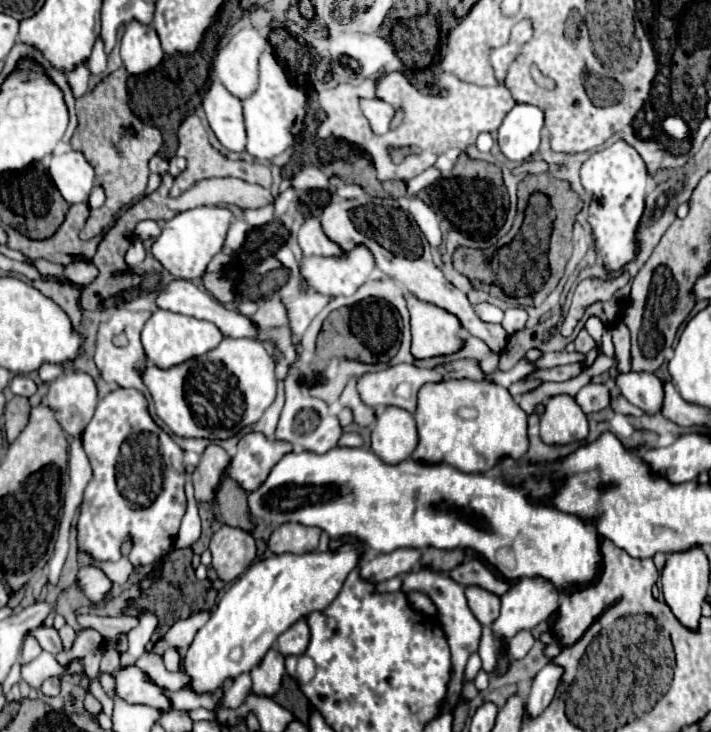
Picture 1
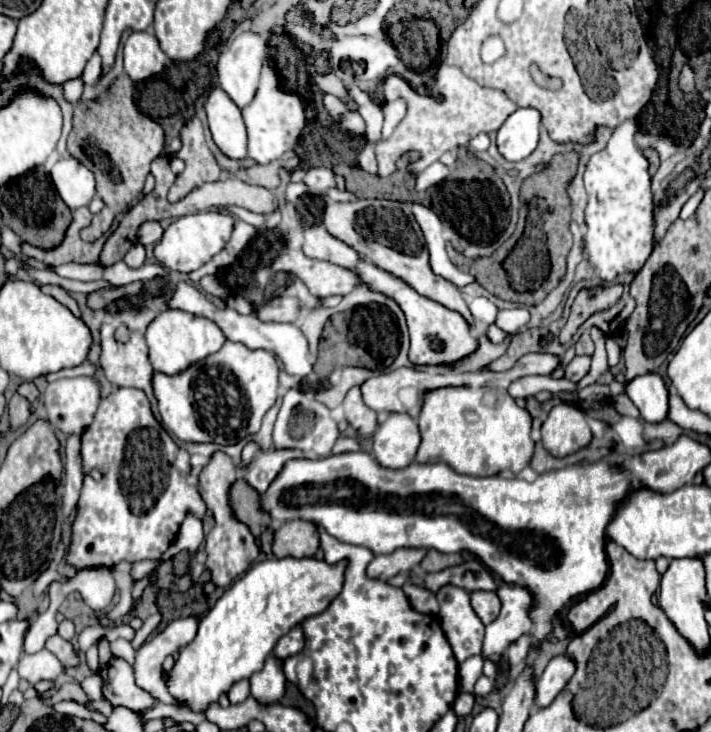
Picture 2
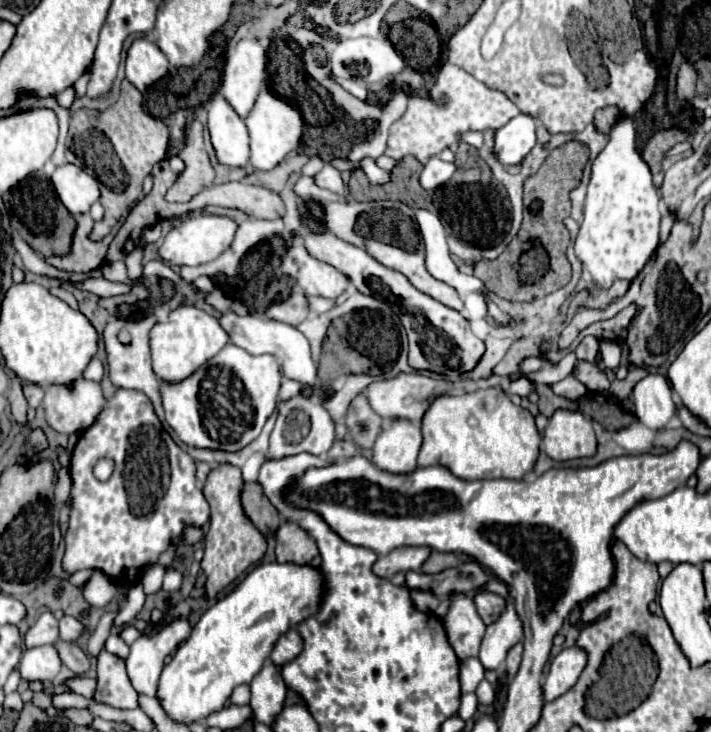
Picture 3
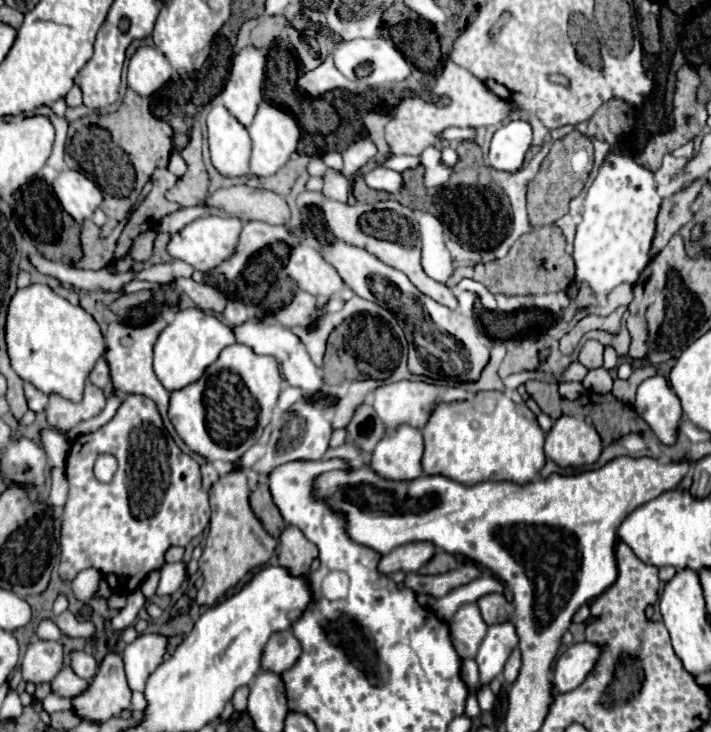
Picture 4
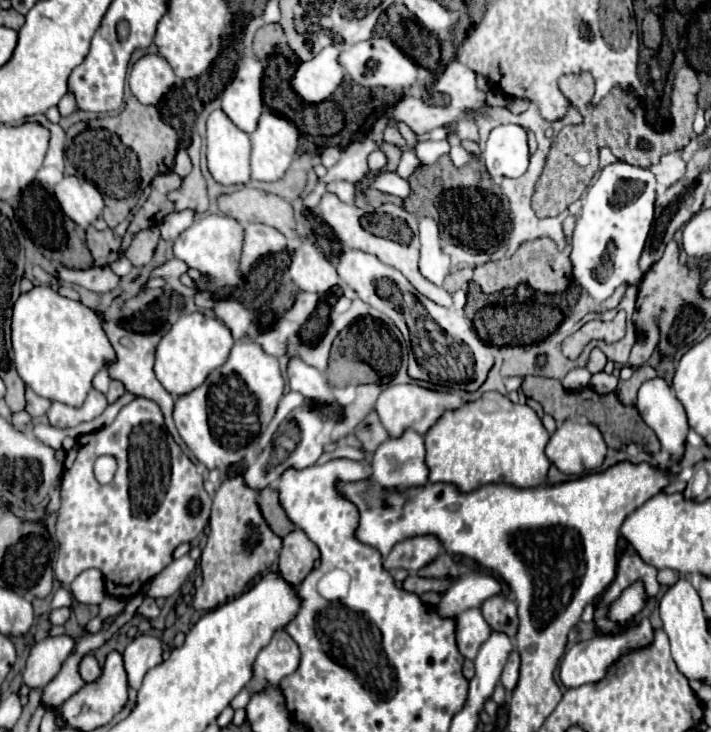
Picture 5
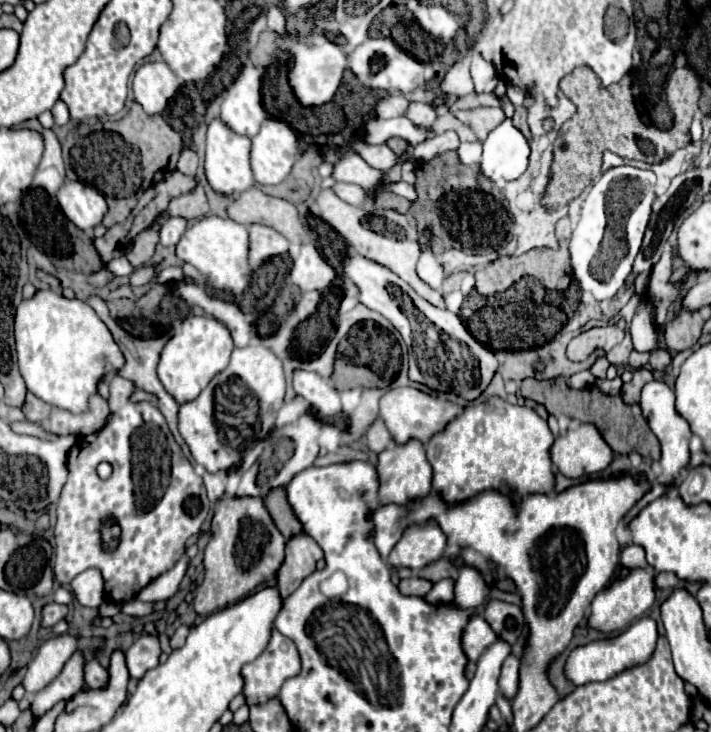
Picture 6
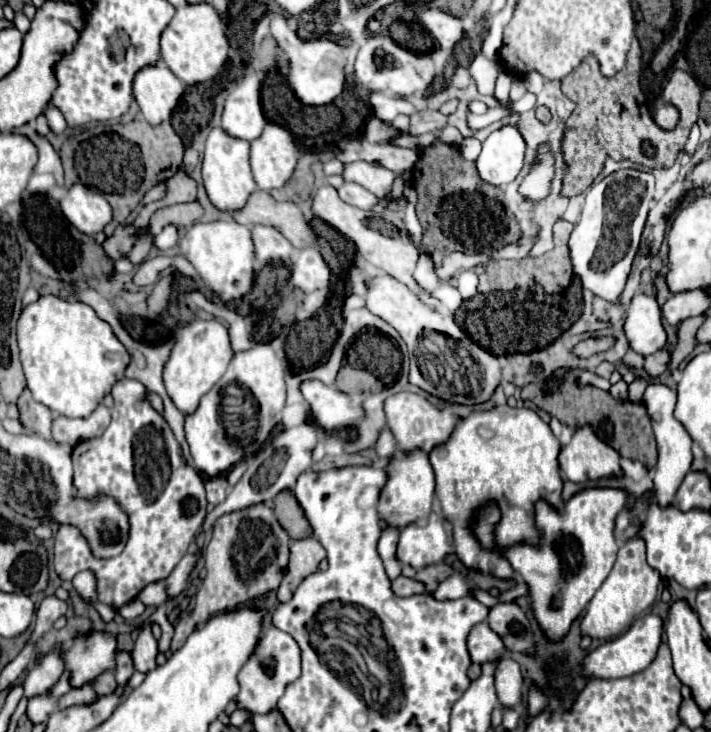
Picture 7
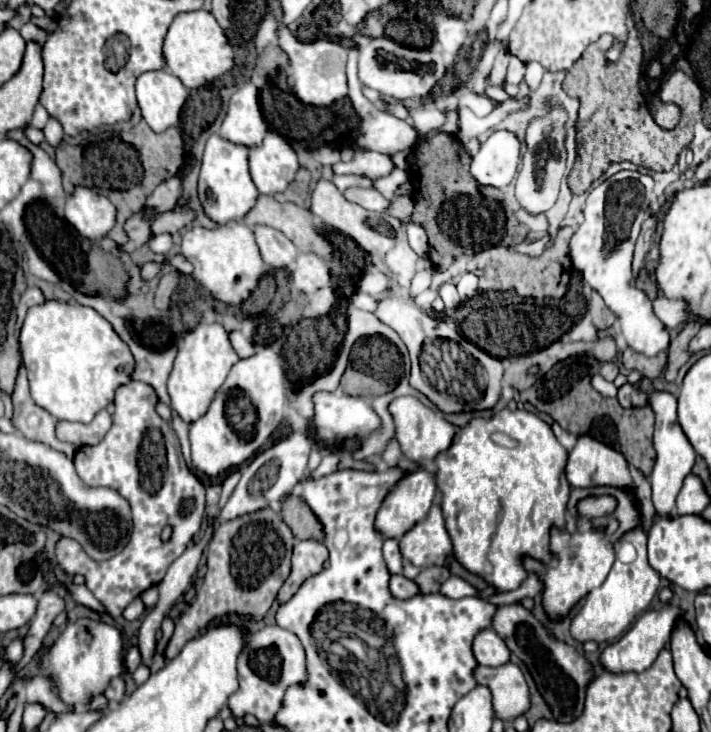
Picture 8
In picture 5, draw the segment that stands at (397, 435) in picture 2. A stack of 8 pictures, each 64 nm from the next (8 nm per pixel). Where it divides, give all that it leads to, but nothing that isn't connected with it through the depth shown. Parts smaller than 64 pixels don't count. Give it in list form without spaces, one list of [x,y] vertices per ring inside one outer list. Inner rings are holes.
[[[404,430],[400,438],[390,436],[380,444],[372,458],[372,480],[384,488],[422,486],[428,480],[424,438],[414,430]]]

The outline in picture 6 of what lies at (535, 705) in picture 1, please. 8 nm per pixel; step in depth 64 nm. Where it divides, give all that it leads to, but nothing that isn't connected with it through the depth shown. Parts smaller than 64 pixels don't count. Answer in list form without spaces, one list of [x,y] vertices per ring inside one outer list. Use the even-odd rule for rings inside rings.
[[[648,616],[638,618],[636,622],[632,622],[622,634],[612,636],[612,638],[604,638],[604,640],[594,640],[588,642],[584,646],[576,646],[574,650],[570,650],[568,660],[564,664],[564,676],[574,684],[574,686],[582,686],[588,682],[600,682],[600,680],[608,680],[614,674],[642,664],[650,658],[650,654],[656,648],[656,638],[658,638],[658,630],[656,630],[656,622]]]

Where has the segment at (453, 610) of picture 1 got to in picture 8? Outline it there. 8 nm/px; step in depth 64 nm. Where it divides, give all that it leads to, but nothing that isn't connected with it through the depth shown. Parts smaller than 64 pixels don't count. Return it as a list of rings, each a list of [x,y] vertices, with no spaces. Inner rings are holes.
[[[484,628],[476,634],[472,650],[478,664],[484,664],[484,666],[502,666],[510,658],[510,650],[492,628]]]

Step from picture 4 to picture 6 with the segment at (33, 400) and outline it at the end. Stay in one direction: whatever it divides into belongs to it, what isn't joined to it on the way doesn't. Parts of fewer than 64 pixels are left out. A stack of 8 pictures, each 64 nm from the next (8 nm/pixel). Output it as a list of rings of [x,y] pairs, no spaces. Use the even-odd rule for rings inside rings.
[[[30,392],[26,394],[26,402],[24,402],[24,406],[22,406],[22,412],[26,414],[26,418],[28,418],[30,422],[44,422],[44,420],[48,418],[50,410],[52,410],[50,404],[46,404],[44,400],[36,398],[36,396],[30,394]]]

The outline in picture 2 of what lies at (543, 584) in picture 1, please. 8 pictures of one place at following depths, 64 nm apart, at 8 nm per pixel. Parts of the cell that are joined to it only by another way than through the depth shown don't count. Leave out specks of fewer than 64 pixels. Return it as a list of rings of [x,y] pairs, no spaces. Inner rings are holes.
[[[500,580],[498,584],[500,588],[496,594],[502,600],[502,610],[500,616],[492,624],[488,624],[484,648],[482,648],[484,650],[482,654],[494,662],[500,660],[508,642],[514,642],[518,636],[532,630],[534,622],[530,618],[530,610],[536,600],[536,596],[526,586],[520,584],[510,586]]]

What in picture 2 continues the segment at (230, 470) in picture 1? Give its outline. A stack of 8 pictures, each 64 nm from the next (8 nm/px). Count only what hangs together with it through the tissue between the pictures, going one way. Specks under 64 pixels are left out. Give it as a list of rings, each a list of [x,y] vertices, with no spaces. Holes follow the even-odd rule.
[[[248,440],[242,448],[242,470],[244,480],[258,492],[264,492],[270,480],[278,474],[278,468],[290,458],[304,458],[304,454],[296,448],[268,448],[264,450],[256,440]]]

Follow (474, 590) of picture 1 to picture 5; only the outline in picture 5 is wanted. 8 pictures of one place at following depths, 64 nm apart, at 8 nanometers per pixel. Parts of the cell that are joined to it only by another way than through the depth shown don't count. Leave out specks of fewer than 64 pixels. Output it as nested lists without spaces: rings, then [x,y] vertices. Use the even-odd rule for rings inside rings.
[[[492,596],[488,598],[482,606],[482,616],[484,620],[492,626],[492,630],[506,632],[508,636],[516,636],[518,630],[518,616],[516,616],[516,604],[506,600],[504,596]]]

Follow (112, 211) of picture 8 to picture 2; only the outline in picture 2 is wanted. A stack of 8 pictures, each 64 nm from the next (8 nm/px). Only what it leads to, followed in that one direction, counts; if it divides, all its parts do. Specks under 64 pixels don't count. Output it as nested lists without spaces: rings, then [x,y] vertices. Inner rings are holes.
[[[72,156],[58,160],[54,164],[50,176],[52,176],[52,182],[54,182],[60,198],[66,202],[66,206],[70,210],[88,206],[96,194],[94,174]]]

